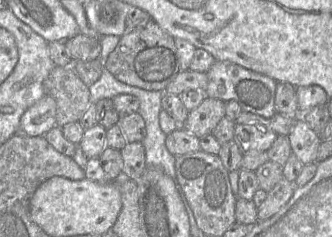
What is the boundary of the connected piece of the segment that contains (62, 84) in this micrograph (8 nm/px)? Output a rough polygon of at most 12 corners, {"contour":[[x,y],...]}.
{"contour":[[54,66],[43,83],[56,101],[56,126],[78,122],[89,87],[72,66]]}

